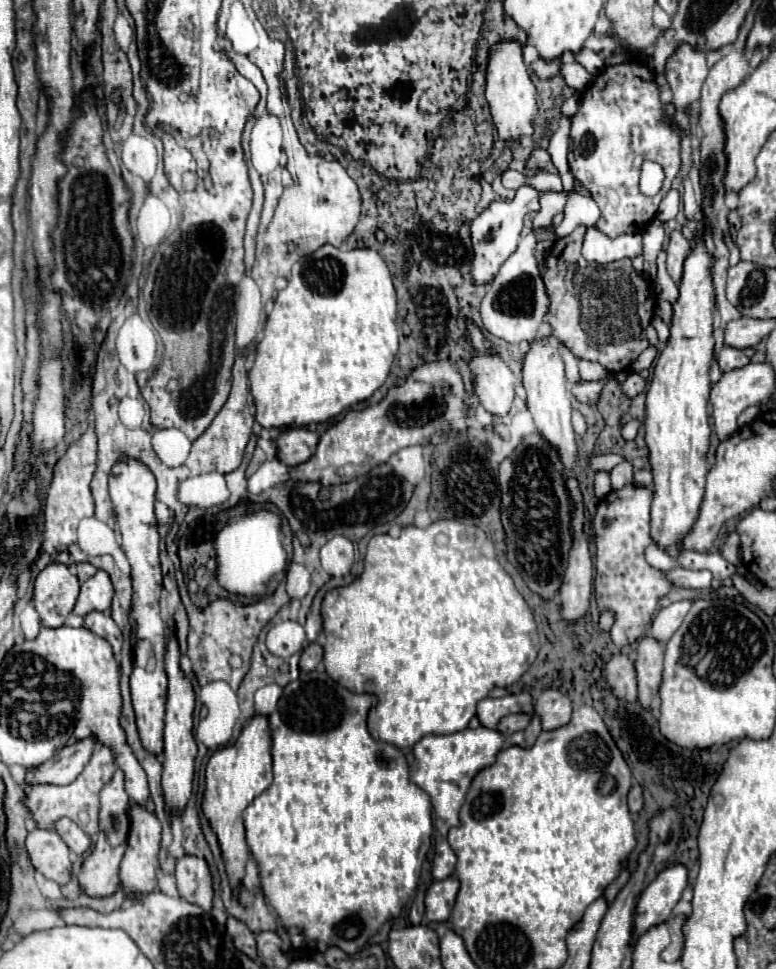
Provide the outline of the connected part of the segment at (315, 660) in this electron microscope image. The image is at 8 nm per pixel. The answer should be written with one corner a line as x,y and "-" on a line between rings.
309,644
303,654
301,654
301,660
299,660
299,670
303,672
311,672
315,670
315,666
323,660
323,648
319,644

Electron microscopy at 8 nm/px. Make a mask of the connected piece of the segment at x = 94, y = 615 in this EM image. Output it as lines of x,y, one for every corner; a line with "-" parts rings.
89,612
89,614
85,616
85,626
87,626
91,632
95,632
97,636
105,638
105,640
113,646
115,656
119,656
123,636
121,636
121,630
117,628
117,624
113,622
111,616
107,616
107,614
103,614
103,612

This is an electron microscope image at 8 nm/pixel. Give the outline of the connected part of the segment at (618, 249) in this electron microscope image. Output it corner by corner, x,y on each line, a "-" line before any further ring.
589,228
585,242
583,242
585,252
591,254
591,262
599,264
609,264
621,258
635,258
635,254
643,252
643,236
641,234
625,234
619,238
609,238
603,232

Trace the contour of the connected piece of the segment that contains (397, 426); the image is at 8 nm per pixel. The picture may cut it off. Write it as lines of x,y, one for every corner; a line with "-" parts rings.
451,360
431,362
415,368
403,386
391,388
389,394
365,410
349,410
343,420
325,430
315,454
289,470
291,480
319,482
323,486
343,484
367,474
387,462
401,448
421,444
439,430
463,430
471,424
463,404
463,380

